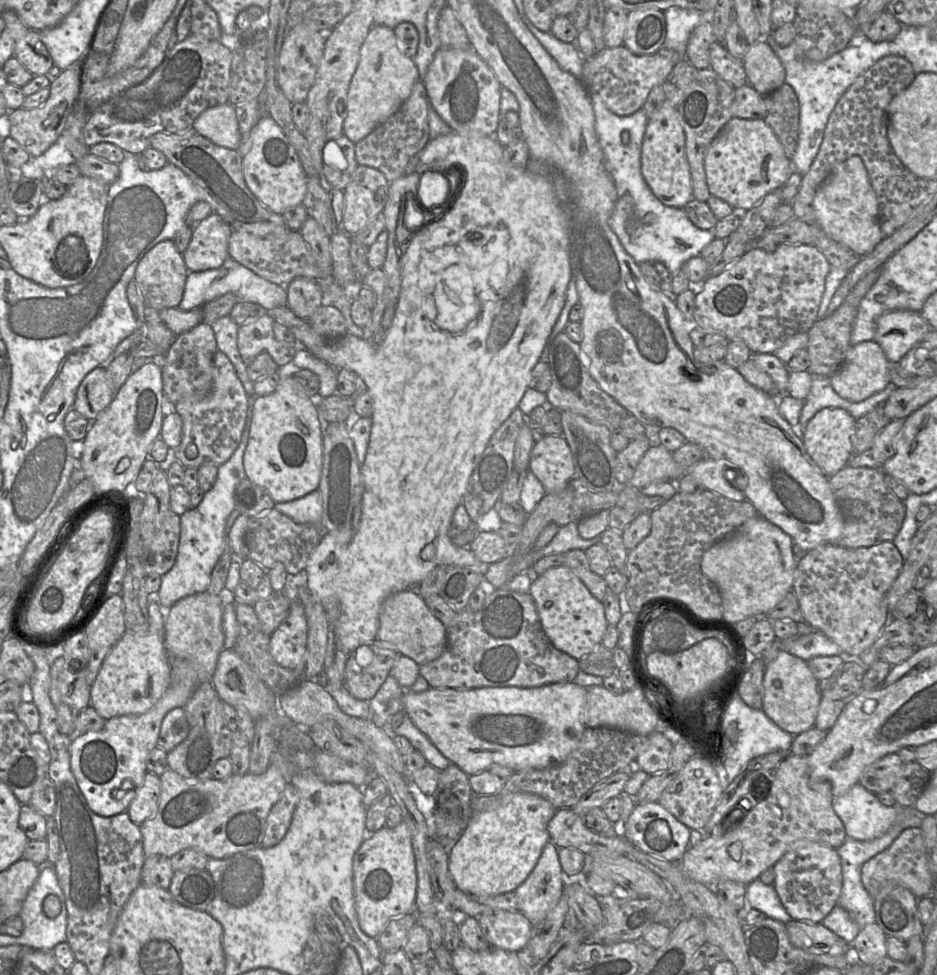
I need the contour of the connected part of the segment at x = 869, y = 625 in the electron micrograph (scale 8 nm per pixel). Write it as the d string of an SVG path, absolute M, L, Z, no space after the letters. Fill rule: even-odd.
M891 541L861 548L825 544L807 551L796 566L792 588L806 623L837 644L845 657L859 658L891 620L886 594L904 561Z

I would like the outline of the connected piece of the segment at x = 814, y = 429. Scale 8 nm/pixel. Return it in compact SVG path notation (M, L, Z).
M825 408L818 412L800 431L807 453L828 476L834 476L848 466L853 456L853 437L856 419L841 408Z

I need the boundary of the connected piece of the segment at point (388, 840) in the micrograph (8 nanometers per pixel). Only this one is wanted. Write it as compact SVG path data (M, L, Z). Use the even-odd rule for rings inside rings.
M401 821L395 828L368 833L352 861L353 891L361 930L377 938L392 918L411 913L416 906L417 873L410 828Z

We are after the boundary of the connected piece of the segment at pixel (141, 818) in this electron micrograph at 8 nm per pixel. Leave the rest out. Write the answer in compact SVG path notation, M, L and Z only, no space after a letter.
M147 772L142 786L127 808L126 812L130 819L140 826L145 820L151 818L157 812L160 793L160 777Z

